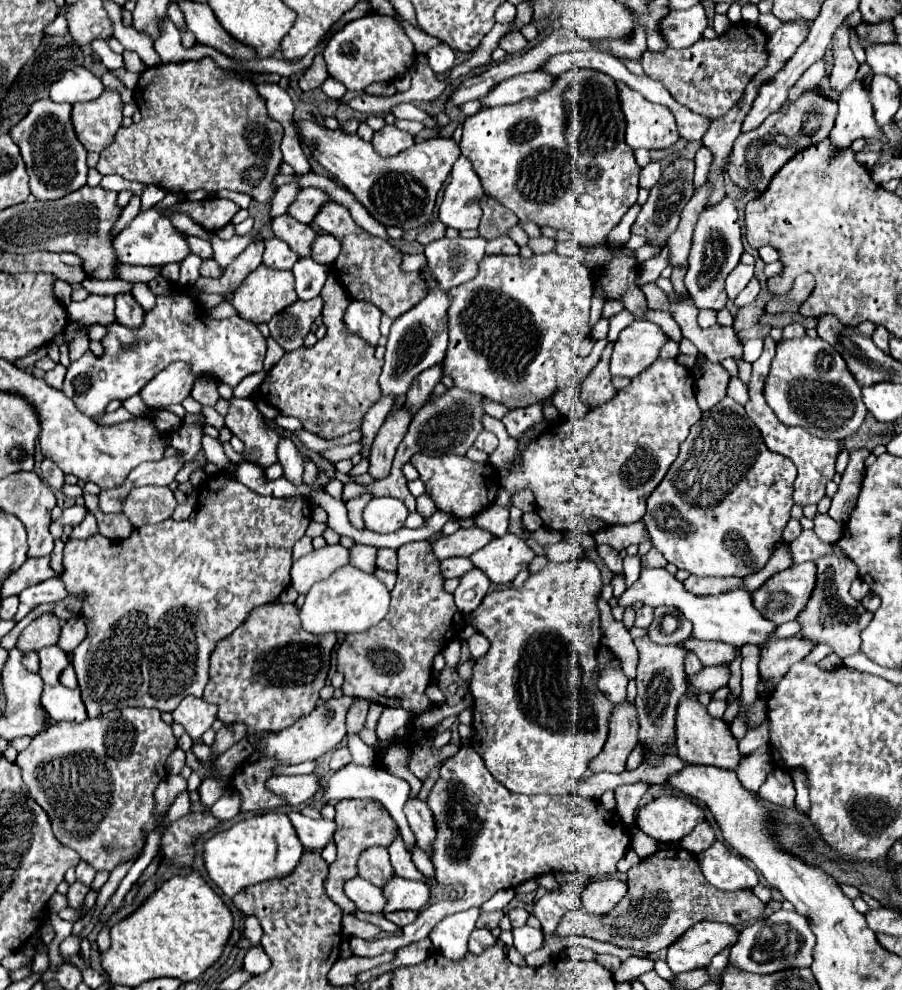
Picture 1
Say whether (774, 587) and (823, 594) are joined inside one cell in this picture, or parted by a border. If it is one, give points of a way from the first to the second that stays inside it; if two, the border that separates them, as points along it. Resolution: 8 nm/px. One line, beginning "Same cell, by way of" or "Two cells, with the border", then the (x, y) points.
Two cells, with the border (795, 620), (799, 612), (806, 608), (806, 603), (815, 589), (817, 571), (815, 563)

